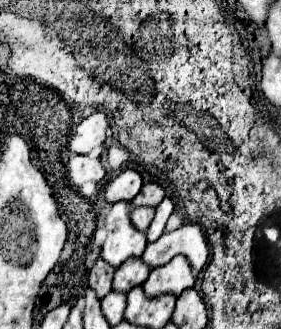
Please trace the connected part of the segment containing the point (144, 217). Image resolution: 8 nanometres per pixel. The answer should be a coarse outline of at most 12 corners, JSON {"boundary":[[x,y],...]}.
{"boundary":[[133,208],[131,224],[145,232],[155,208]]}

